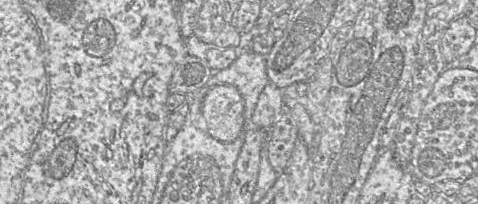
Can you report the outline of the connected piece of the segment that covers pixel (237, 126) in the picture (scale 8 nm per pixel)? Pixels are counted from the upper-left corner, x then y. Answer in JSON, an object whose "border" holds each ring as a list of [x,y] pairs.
{"border":[[[232,85],[210,88],[203,99],[202,114],[209,135],[221,142],[233,142],[243,130],[244,101]]]}

